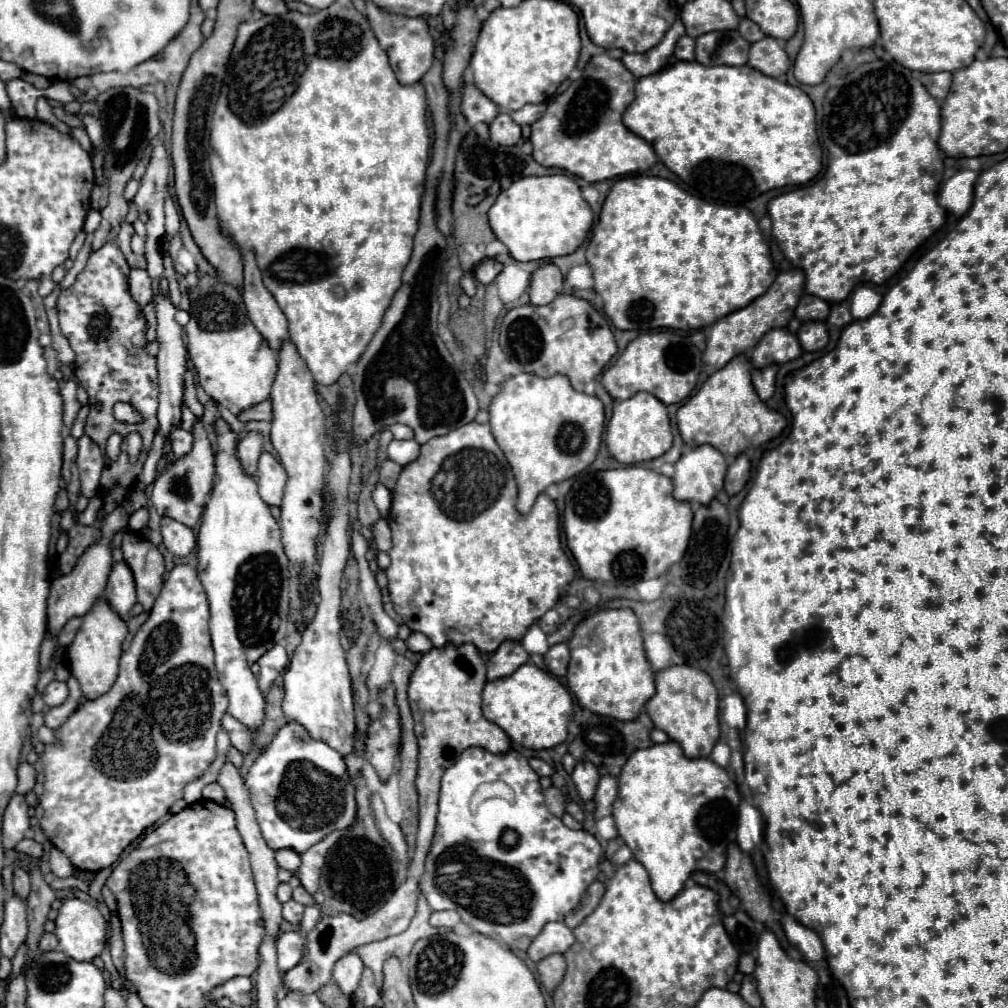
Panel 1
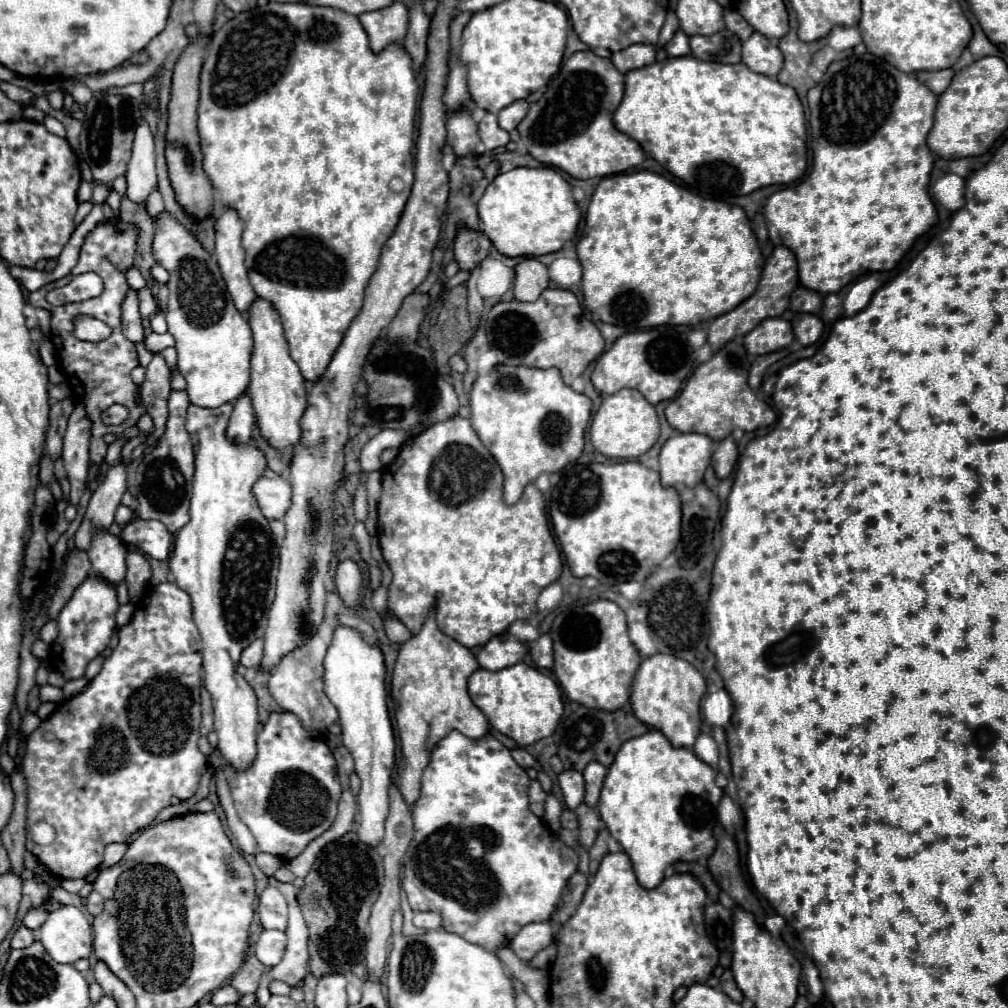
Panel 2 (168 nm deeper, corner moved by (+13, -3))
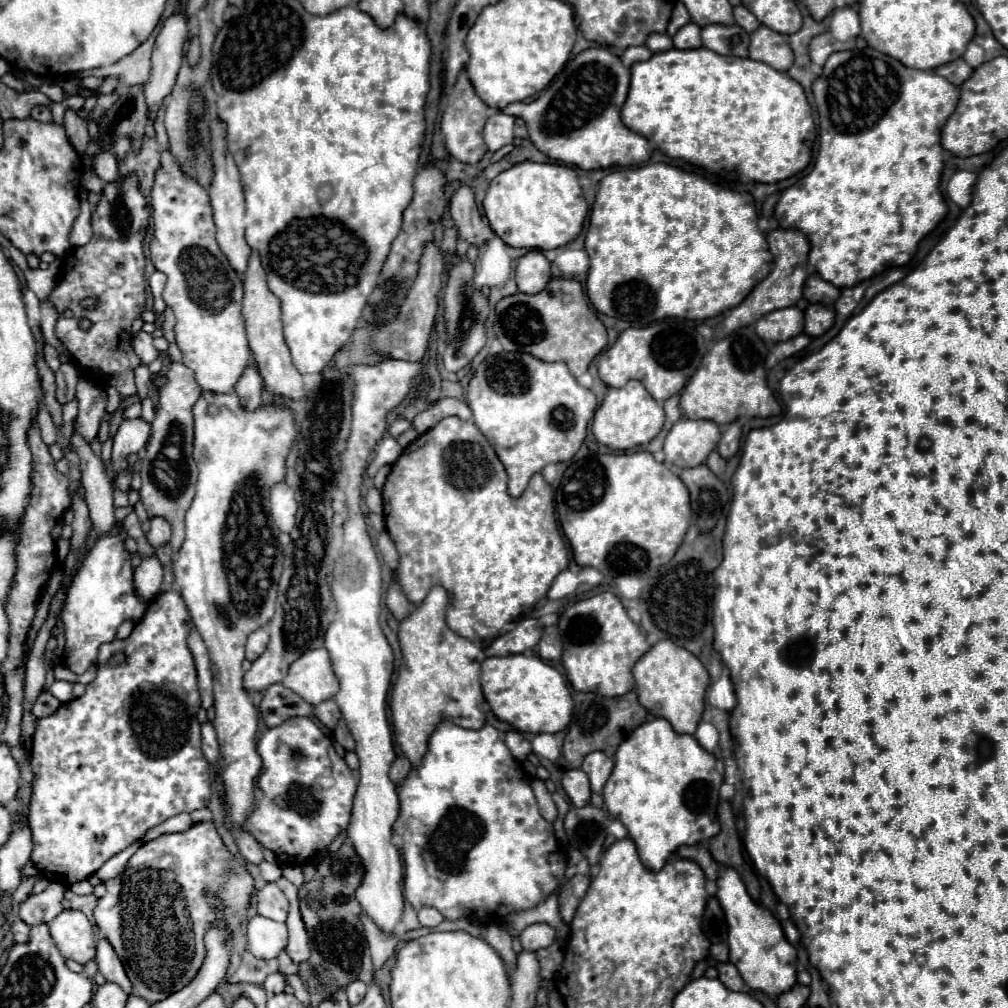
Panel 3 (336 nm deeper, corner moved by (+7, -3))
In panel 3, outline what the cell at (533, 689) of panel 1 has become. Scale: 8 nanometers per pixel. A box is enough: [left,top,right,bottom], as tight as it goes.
[480,653,572,733]

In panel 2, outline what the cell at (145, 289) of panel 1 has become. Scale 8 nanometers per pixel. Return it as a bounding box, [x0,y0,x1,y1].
[122,291,144,343]

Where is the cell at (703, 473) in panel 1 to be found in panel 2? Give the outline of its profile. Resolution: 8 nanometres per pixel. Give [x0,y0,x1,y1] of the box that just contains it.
[660,433,714,485]

